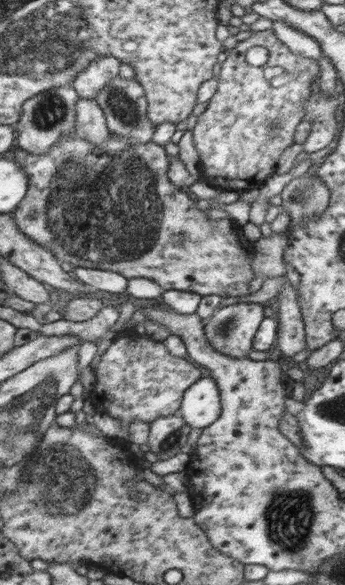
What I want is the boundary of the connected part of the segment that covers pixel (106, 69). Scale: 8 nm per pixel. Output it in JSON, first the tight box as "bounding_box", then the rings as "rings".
{"bounding_box":[72,57,121,99],"rings":[[[98,57],[72,82],[80,99],[95,99],[97,94],[119,76],[121,62],[116,57]]]}

